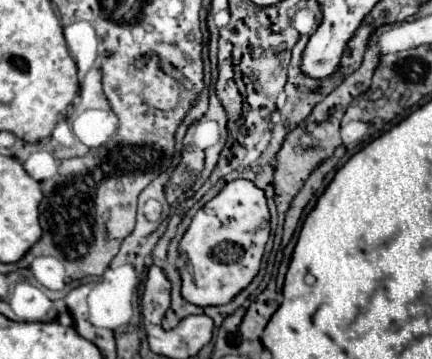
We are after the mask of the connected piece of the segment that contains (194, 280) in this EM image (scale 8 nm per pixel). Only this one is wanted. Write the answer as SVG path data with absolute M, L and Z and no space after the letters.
M237 179L237 181L227 183L209 203L205 203L197 211L197 215L193 217L187 233L183 235L183 239L179 243L181 253L187 255L187 265L181 271L181 279L183 279L181 293L183 293L183 297L189 303L201 305L201 307L229 303L259 273L269 233L271 233L271 223L269 223L269 207L267 207L265 191L259 189L249 179Z

